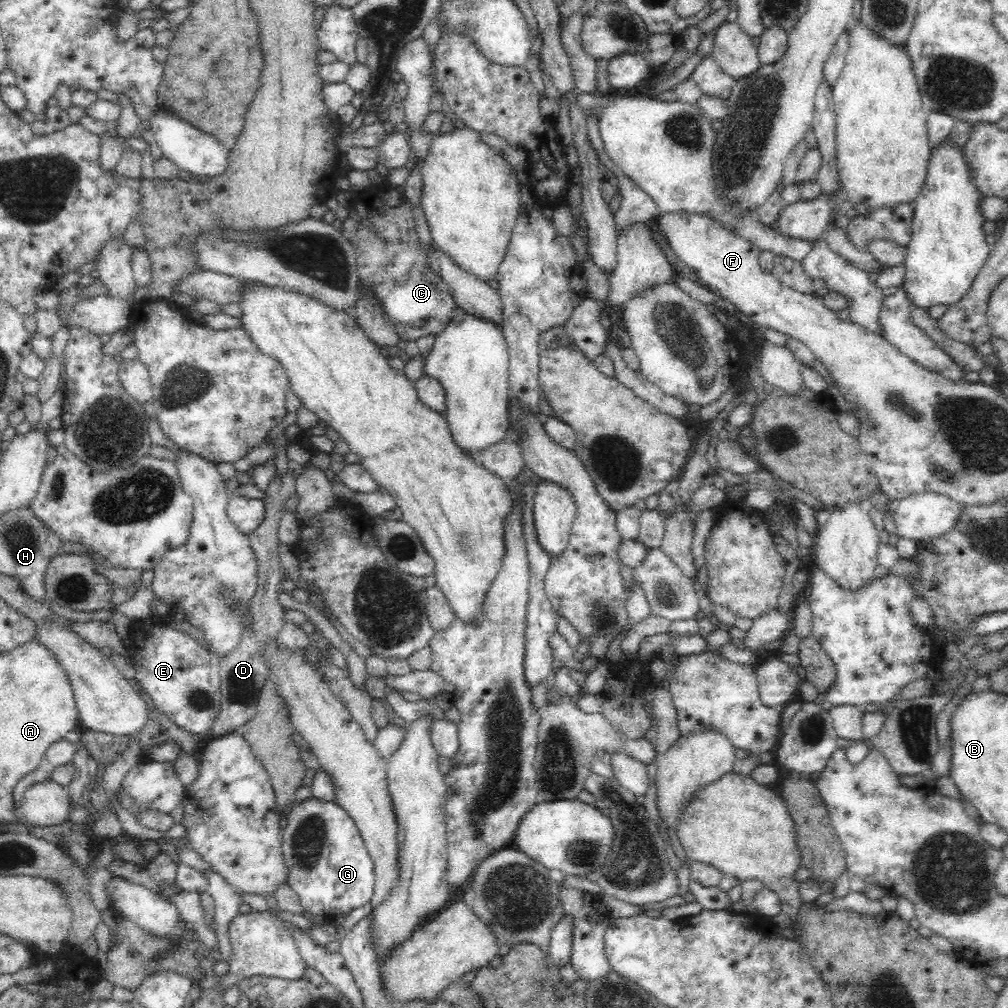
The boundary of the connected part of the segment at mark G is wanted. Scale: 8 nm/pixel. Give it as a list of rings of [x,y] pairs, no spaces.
[[[307,798],[297,802],[285,815],[286,827],[282,830],[283,857],[289,870],[289,885],[300,897],[302,906],[317,916],[349,914],[371,901],[375,887],[374,863],[354,820],[336,802],[322,802],[317,798]]]

